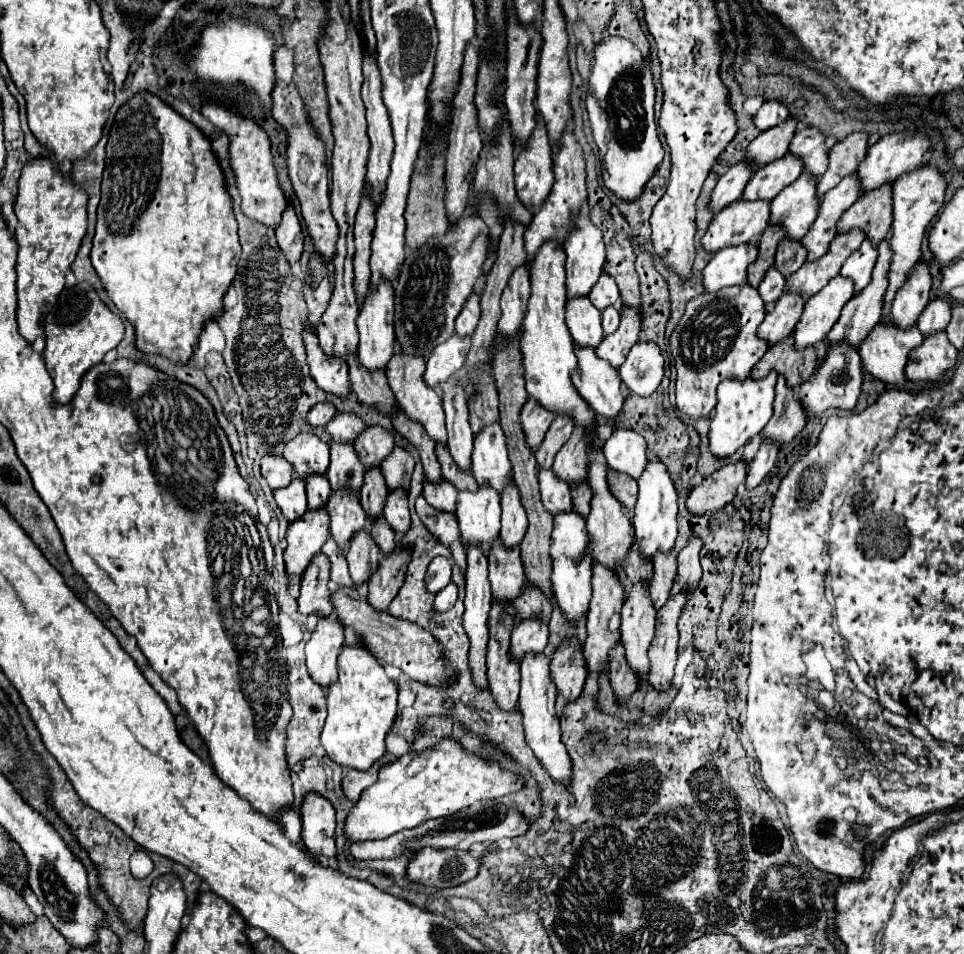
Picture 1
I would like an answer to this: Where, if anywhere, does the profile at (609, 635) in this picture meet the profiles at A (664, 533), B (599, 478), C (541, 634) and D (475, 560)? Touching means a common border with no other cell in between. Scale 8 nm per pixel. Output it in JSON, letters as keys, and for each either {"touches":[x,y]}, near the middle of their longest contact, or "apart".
{"A":"apart","B":{"touches":[605,566]},"C":"apart","D":"apart"}

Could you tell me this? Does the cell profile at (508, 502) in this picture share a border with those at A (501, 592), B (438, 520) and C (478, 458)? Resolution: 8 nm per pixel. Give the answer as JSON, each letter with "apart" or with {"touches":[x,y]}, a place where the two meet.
{"A":{"touches":[504,543]},"B":"apart","C":{"touches":[506,487]}}

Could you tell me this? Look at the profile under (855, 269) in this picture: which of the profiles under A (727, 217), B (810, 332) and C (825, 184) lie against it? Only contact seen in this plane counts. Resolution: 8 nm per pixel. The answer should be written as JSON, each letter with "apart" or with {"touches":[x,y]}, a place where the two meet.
{"A":"apart","B":{"touches":[849,278]},"C":"apart"}

